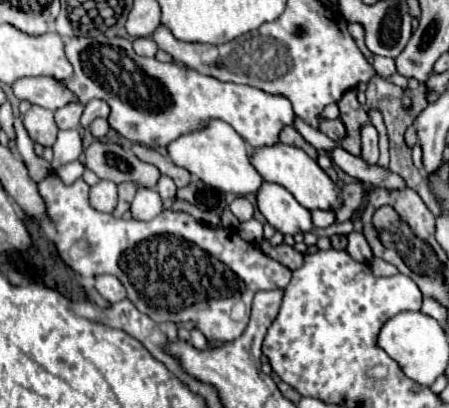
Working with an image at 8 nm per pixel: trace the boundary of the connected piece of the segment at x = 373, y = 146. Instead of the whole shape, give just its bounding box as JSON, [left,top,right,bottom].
[360,123,378,165]

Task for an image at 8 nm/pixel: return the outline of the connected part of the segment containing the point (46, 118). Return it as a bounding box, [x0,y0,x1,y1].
[24,105,58,147]

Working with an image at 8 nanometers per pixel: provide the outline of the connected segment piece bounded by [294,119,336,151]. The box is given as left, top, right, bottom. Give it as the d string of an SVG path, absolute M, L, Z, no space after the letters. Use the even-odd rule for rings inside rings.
M296 119L294 127L302 133L302 137L306 137L306 141L310 141L310 145L314 145L316 149L322 149L322 151L330 151L330 145L336 145L330 137L326 137L322 131L318 129L312 129L308 127L302 119Z

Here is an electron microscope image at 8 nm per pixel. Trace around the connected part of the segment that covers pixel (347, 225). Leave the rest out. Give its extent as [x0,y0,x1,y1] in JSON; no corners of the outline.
[314,220,354,237]

